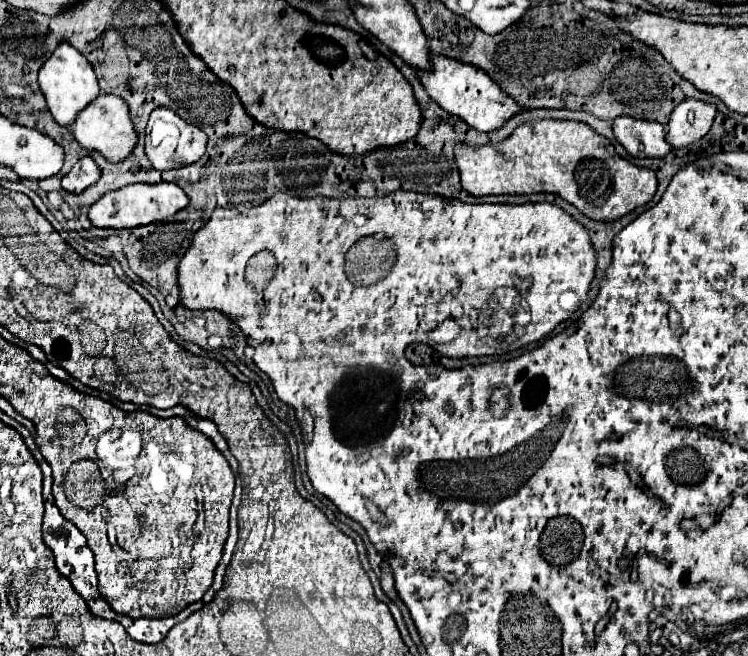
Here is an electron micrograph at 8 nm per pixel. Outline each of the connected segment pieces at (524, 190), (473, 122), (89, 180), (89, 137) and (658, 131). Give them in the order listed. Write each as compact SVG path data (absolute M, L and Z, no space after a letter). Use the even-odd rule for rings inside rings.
M537 121L515 129L515 133L497 143L485 147L469 147L457 145L455 151L457 167L461 171L461 185L475 197L483 195L533 195L533 193L555 193L563 197L567 203L577 207L583 215L593 221L615 221L633 209L649 203L657 191L655 171L635 167L627 159L615 153L615 147L599 133L595 133L589 125L577 121Z
M431 55L431 59L433 71L417 71L423 87L441 109L451 115L457 115L469 127L483 133L491 133L501 129L511 117L523 111L523 107L517 105L517 101L509 99L509 95L505 95L505 91L501 91L501 87L497 87L497 83L493 83L489 75L485 75L481 69L439 55Z
M83 157L83 159L79 159L75 165L73 165L73 169L63 177L63 189L67 191L67 193L75 193L75 195L79 195L79 193L83 193L87 187L91 187L91 185L95 185L97 181L99 181L99 177L101 177L101 169L97 167L97 163L93 161L93 157Z
M99 95L87 109L83 109L77 115L71 131L73 131L73 137L85 149L99 151L105 159L109 159L113 163L125 161L133 153L133 149L137 145L137 131L133 127L131 117L129 117L127 103L117 95Z
M617 117L613 121L615 139L639 159L665 157L673 147L665 139L665 127L653 121L641 121L633 117Z

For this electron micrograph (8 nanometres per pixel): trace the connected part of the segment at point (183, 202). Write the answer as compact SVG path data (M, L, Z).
M135 183L121 187L117 191L105 193L87 213L93 227L105 227L105 229L133 229L149 223L161 223L163 219L175 215L177 211L185 209L189 205L189 197L185 191L175 183Z

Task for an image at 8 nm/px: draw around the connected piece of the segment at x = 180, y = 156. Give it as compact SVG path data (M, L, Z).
M157 107L147 123L147 137L145 137L145 153L155 169L167 171L167 169L179 169L185 165L191 165L199 161L205 155L207 135L193 123L187 123L181 119L175 111Z

